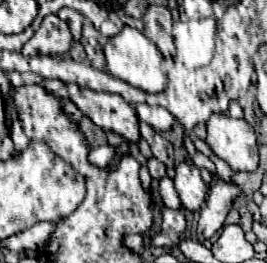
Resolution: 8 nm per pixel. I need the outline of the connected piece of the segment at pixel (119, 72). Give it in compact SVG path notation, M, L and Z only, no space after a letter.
M124 27L118 35L108 39L108 43L104 45L104 53L106 53L106 69L110 75L146 93L162 93L166 89L166 75L162 71L162 55L158 47L138 29Z

